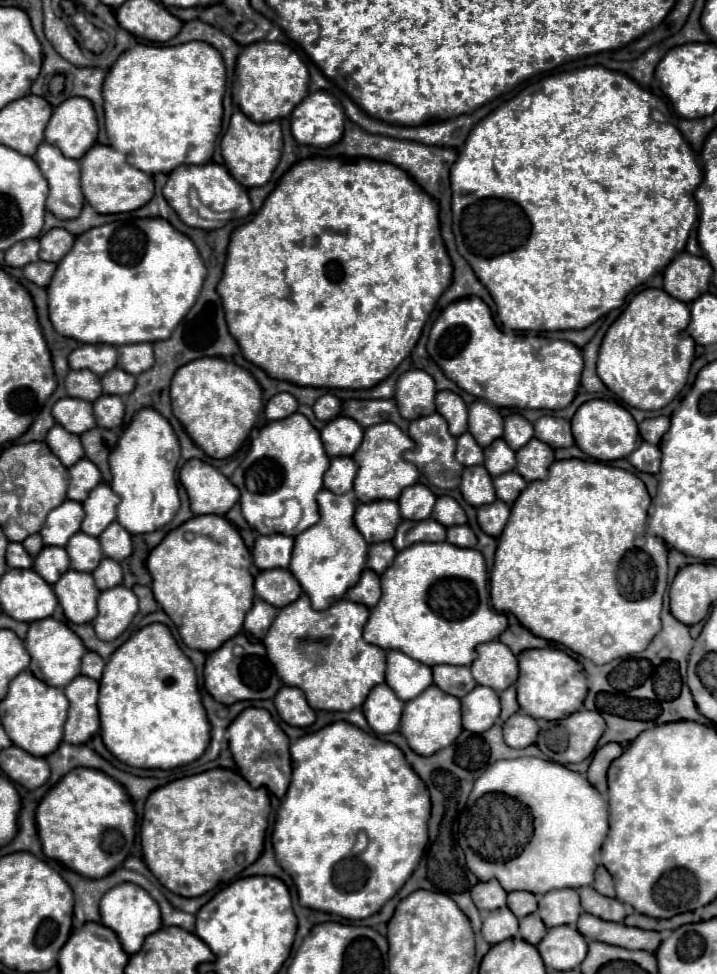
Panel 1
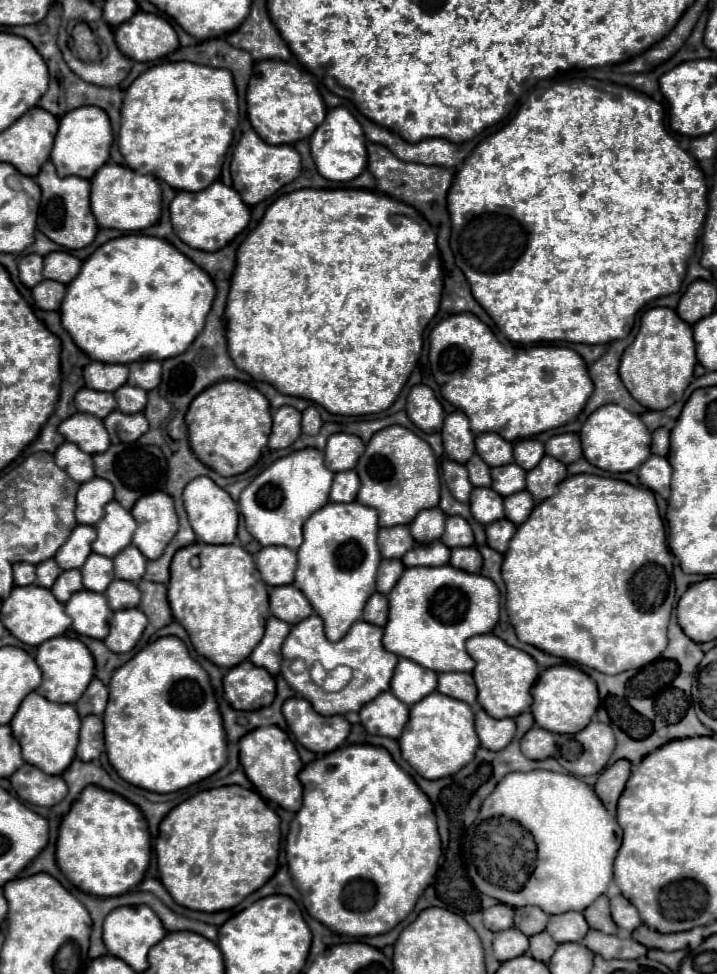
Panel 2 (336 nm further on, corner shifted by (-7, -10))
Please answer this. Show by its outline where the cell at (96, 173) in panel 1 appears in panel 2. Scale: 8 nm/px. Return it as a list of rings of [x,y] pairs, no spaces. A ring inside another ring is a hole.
[[[105,163],[91,179],[91,209],[101,227],[119,231],[143,231],[161,217],[161,187],[155,177],[129,167]]]

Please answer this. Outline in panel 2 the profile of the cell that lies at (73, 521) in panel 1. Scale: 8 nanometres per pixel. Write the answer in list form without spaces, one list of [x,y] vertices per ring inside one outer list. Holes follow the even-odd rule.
[[[77,525],[69,539],[59,547],[55,561],[61,569],[81,569],[85,559],[91,555],[91,543],[95,541],[95,529],[89,525]]]

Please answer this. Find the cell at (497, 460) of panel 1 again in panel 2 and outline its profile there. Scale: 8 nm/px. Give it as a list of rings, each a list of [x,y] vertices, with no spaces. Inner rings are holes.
[[[515,463],[493,467],[491,477],[493,477],[491,487],[503,497],[525,489],[525,471],[519,469],[519,465],[515,465]]]

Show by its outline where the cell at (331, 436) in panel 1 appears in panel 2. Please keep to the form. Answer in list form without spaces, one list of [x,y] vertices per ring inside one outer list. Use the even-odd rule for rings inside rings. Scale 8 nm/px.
[[[335,433],[329,437],[325,447],[325,465],[333,473],[353,469],[363,455],[363,441],[357,435],[349,433]]]

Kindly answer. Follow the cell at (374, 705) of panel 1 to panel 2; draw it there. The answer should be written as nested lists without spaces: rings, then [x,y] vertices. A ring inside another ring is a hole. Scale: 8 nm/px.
[[[383,691],[379,697],[363,705],[359,719],[369,733],[397,739],[407,723],[407,713],[407,705],[403,705],[391,691]]]

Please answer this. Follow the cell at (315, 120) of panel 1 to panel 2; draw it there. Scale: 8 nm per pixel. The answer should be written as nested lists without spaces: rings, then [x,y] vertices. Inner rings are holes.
[[[345,107],[331,109],[323,125],[315,129],[309,141],[311,141],[311,155],[315,159],[317,171],[329,181],[351,181],[367,167],[367,147],[365,147],[363,127]]]

